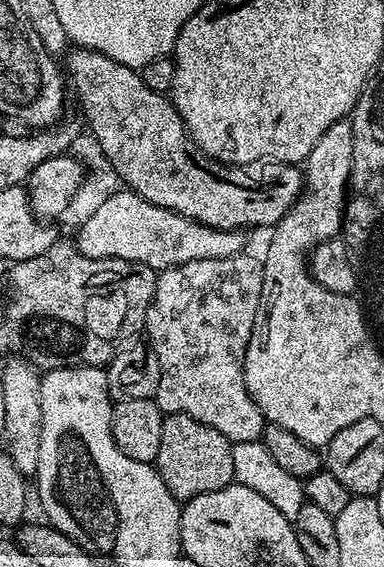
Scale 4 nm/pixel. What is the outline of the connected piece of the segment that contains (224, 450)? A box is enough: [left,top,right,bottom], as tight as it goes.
[154,414,233,501]

